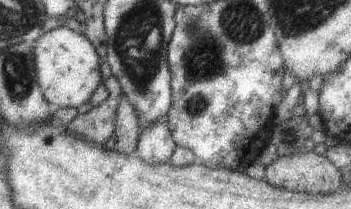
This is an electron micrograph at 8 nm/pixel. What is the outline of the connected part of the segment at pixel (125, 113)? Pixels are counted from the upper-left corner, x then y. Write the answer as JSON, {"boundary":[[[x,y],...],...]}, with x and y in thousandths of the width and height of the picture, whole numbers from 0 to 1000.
{"boundary":[[[353,450],[333,517],[328,603],[328,713],[356,742],[376,737],[387,718],[405,612],[399,612],[396,555],[379,498]]]}

